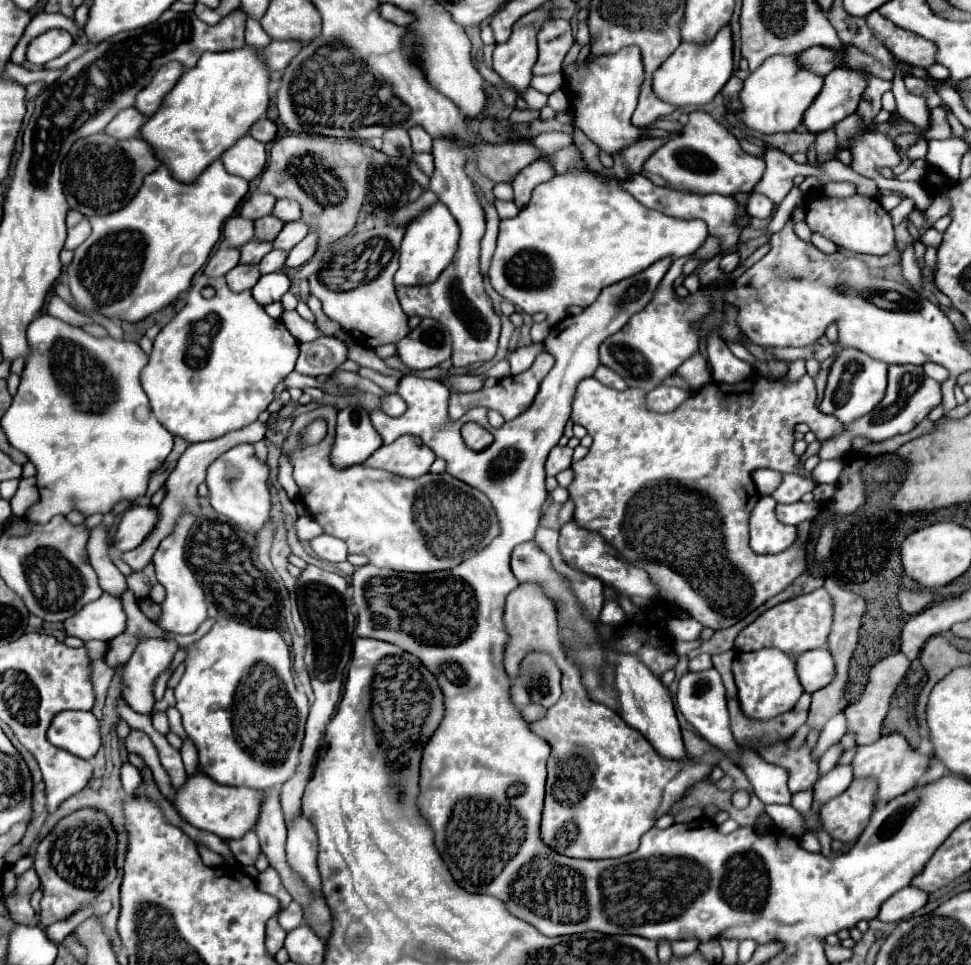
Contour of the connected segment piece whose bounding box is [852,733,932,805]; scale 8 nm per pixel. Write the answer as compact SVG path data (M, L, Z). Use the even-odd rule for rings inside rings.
M892 733L892 735L880 737L872 745L858 747L856 755L852 759L852 771L854 771L854 779L874 779L878 783L874 805L880 805L880 803L892 801L898 795L912 791L916 787L916 781L924 775L930 759L932 759L930 755L910 749L910 745L906 743L906 739L902 735Z

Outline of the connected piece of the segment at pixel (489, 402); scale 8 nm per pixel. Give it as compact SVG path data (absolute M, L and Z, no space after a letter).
M542 351L542 353L536 357L536 361L532 363L532 367L530 367L528 371L524 371L524 373L520 373L520 375L510 375L510 377L500 379L500 381L494 385L494 389L490 387L490 389L480 389L480 391L476 391L476 393L464 393L464 395L452 393L452 395L450 395L450 407L448 407L448 419L450 419L450 421L452 421L452 419L454 419L454 421L460 419L460 417L462 417L470 407L474 407L474 405L484 405L484 407L488 407L488 409L494 409L494 411L498 411L506 421L518 417L518 415L520 415L522 411L526 411L526 409L530 407L530 403L534 401L534 395L538 393L538 385L540 385L540 381L546 377L546 373L552 369L552 365L554 365L552 355Z

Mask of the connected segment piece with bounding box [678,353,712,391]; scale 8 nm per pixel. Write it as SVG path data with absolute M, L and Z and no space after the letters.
M698 353L696 357L688 359L680 369L678 369L678 375L688 383L692 385L694 391L700 391L704 385L708 385L712 381L712 375L706 371L706 361L702 359L702 355Z

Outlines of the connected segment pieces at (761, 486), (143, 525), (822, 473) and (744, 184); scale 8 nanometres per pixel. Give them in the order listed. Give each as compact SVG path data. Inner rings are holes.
M771 469L756 470L752 477L761 495L772 494L782 481L782 474Z
M150 505L130 507L118 523L118 529L114 535L114 541L116 541L114 547L122 553L138 547L144 541L144 537L148 535L148 531L152 531L154 523L156 523L154 507L150 507Z
M842 458L821 460L812 471L812 476L818 484L832 484L838 480L842 470Z
M694 111L690 113L690 123L686 125L686 131L662 145L656 153L652 153L652 157L644 163L644 171L660 175L671 189L684 186L697 195L717 193L731 196L736 193L750 193L752 187L762 179L766 171L766 161L764 157L754 157L742 151L740 143L708 113Z

